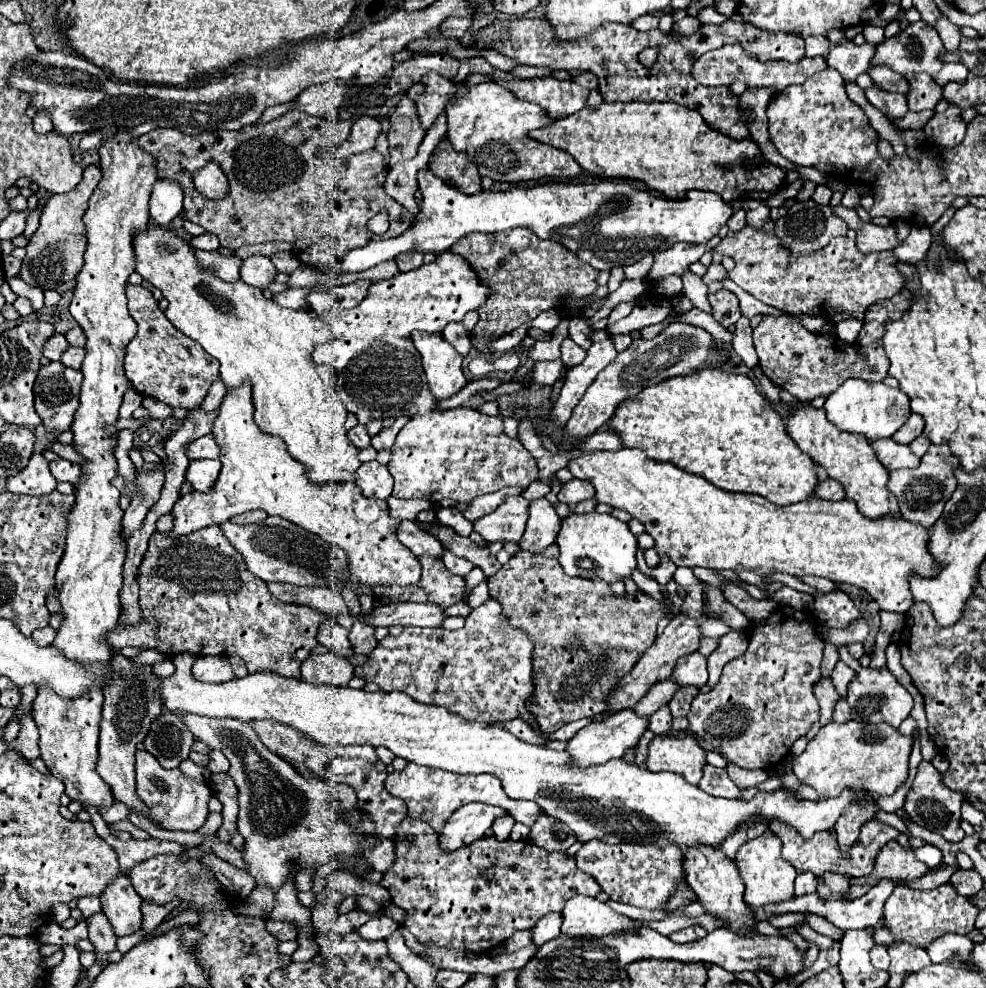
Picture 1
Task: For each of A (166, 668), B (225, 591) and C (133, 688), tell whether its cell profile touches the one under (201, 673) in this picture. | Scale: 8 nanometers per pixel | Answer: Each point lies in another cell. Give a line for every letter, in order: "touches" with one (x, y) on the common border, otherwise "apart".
A: apart
B: touches (212, 655)
C: apart

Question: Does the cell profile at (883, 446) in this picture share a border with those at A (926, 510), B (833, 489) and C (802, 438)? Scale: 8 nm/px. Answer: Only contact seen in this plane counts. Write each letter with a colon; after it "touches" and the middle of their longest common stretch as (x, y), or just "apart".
A: touches (906, 468)
B: apart
C: touches (877, 457)

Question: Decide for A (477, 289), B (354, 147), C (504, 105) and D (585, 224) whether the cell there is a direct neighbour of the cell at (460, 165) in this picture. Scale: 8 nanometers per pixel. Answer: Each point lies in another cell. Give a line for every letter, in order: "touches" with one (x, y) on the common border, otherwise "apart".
A: apart
B: apart
C: touches (464, 152)
D: touches (451, 184)

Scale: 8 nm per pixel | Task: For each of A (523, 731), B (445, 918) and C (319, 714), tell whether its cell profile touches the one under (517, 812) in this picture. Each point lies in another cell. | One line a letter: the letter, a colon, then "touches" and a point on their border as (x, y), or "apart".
A: apart
B: touches (423, 821)
C: touches (480, 773)

